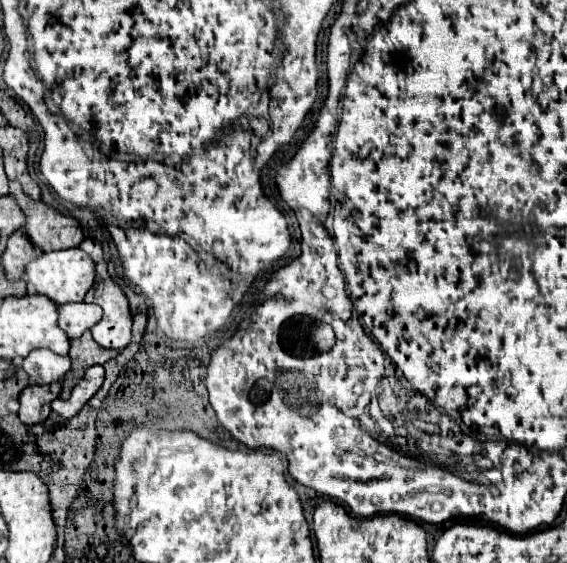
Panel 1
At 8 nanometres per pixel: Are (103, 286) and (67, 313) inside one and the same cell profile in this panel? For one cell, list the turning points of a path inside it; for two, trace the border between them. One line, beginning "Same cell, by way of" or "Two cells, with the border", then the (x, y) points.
Two cells, with the border (83, 301), (98, 305), (103, 310), (102, 319), (99, 319), (99, 322), (94, 324), (94, 327), (91, 329), (91, 331)

